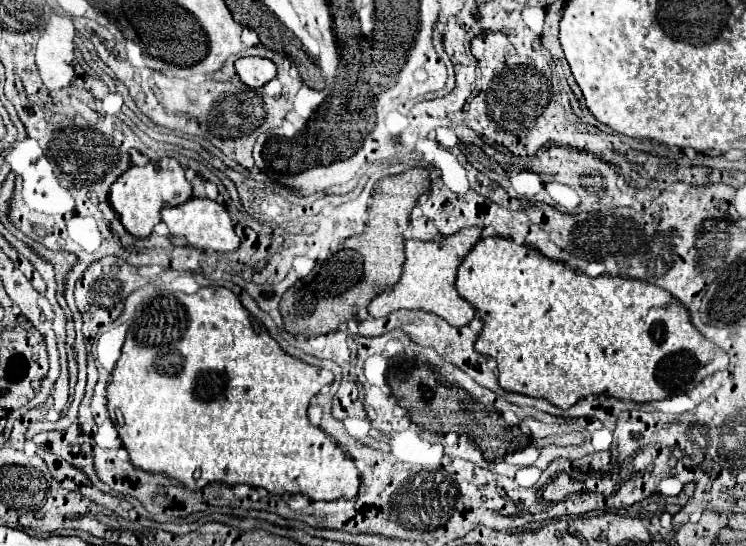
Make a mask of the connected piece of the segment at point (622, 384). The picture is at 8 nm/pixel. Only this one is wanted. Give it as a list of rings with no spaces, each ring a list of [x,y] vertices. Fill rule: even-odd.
[[[480,239],[462,261],[456,287],[484,321],[476,351],[496,359],[500,387],[512,393],[544,397],[560,409],[572,407],[586,395],[602,393],[634,403],[660,401],[668,395],[690,391],[708,375],[728,367],[728,353],[692,325],[688,311],[678,309],[676,299],[668,291],[632,277],[590,277],[548,259],[532,245],[516,245],[512,239]],[[668,307],[674,307],[674,315],[668,315]]]

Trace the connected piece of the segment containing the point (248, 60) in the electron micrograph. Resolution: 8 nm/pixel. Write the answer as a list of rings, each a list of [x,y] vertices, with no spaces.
[[[242,57],[236,61],[236,73],[248,87],[262,87],[276,77],[276,65],[262,57]]]

